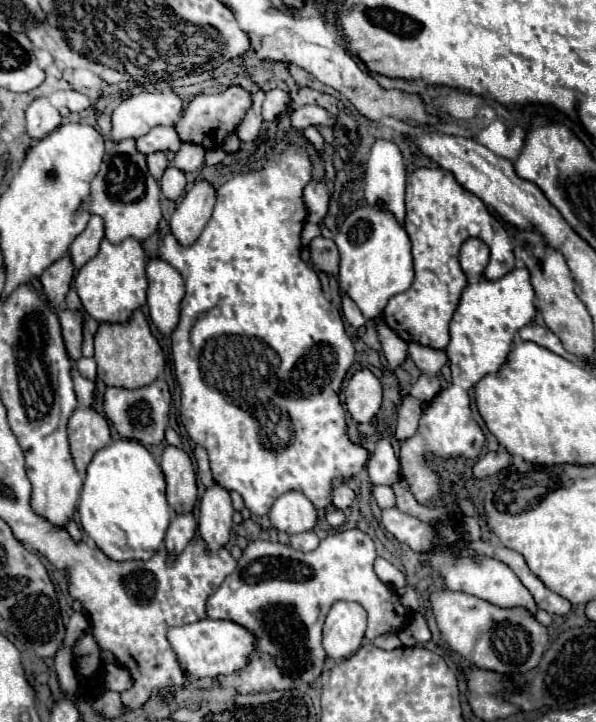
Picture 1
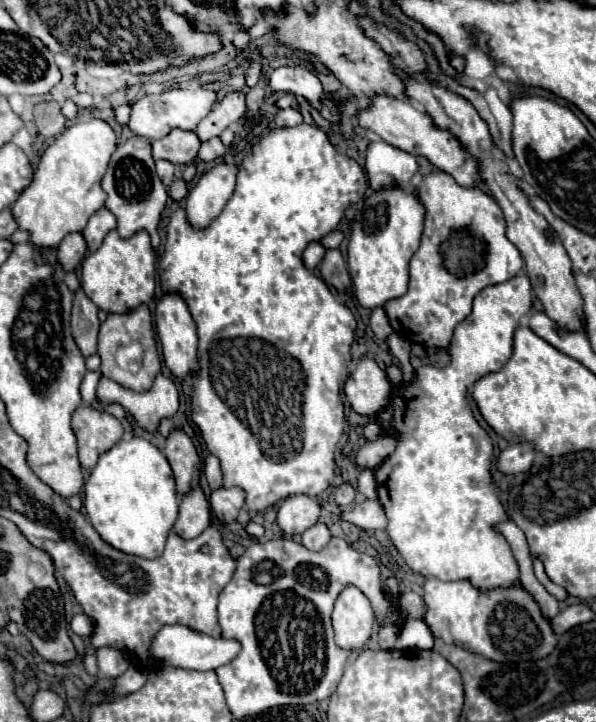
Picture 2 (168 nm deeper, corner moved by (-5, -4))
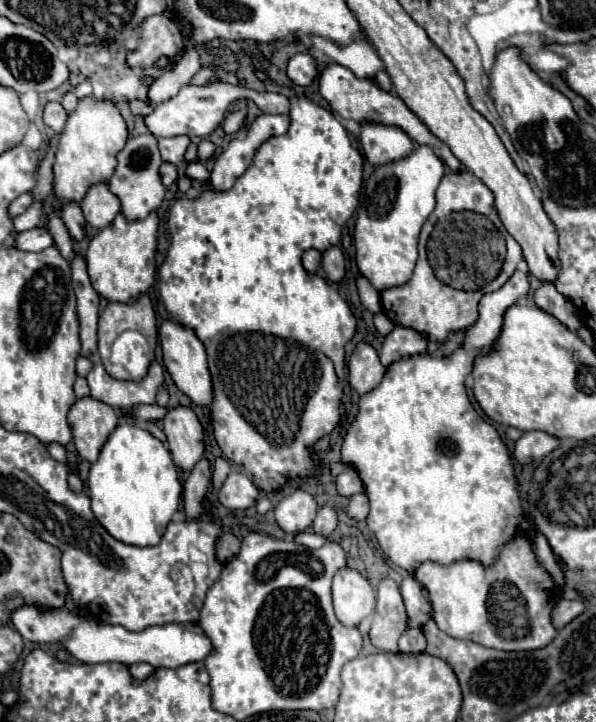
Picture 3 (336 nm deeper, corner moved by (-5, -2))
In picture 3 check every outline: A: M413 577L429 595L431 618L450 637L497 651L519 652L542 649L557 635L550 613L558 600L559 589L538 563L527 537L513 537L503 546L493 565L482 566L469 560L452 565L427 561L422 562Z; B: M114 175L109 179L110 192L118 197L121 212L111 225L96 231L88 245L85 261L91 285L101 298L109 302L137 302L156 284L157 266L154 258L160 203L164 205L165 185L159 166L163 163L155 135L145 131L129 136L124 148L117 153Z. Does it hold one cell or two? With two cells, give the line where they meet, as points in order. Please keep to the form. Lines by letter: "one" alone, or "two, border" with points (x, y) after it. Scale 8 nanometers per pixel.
A: one
B: two, border (121, 212), (130, 221), (143, 218), (152, 211), (157, 212)

